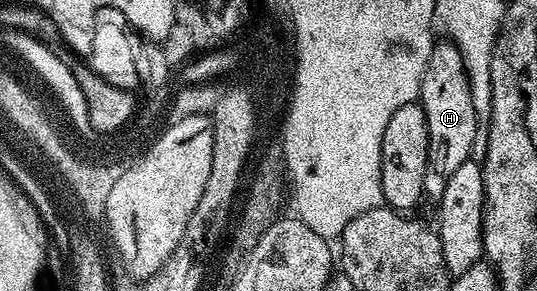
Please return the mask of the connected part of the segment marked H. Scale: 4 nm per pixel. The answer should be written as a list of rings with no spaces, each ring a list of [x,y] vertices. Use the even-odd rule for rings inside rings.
[[[452,42],[434,43],[427,70],[423,74],[419,103],[427,118],[429,135],[429,157],[425,175],[425,196],[439,202],[443,198],[443,186],[447,178],[463,166],[474,155],[473,143],[478,143],[479,125],[475,106],[471,102],[469,75],[465,72],[465,63],[459,50]]]

